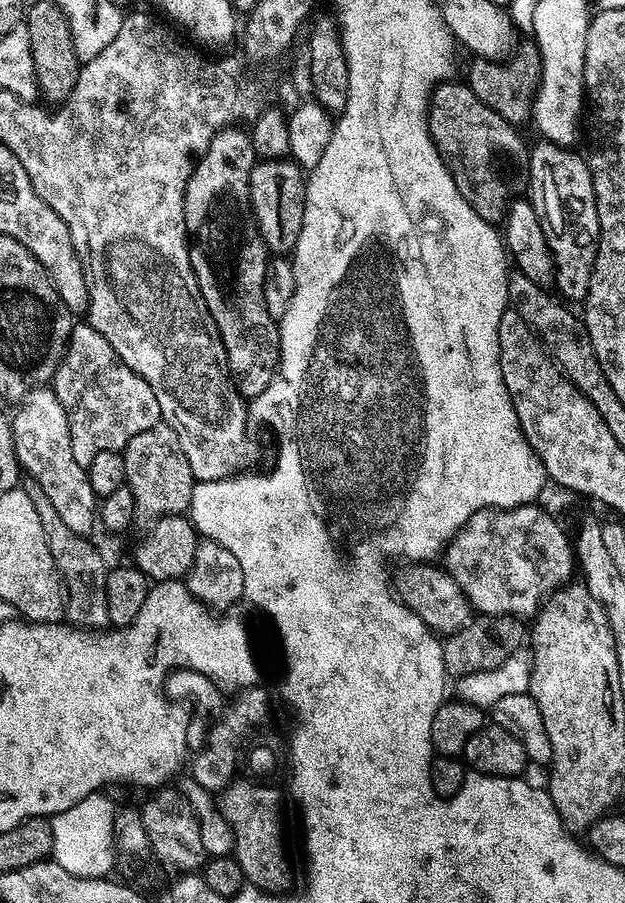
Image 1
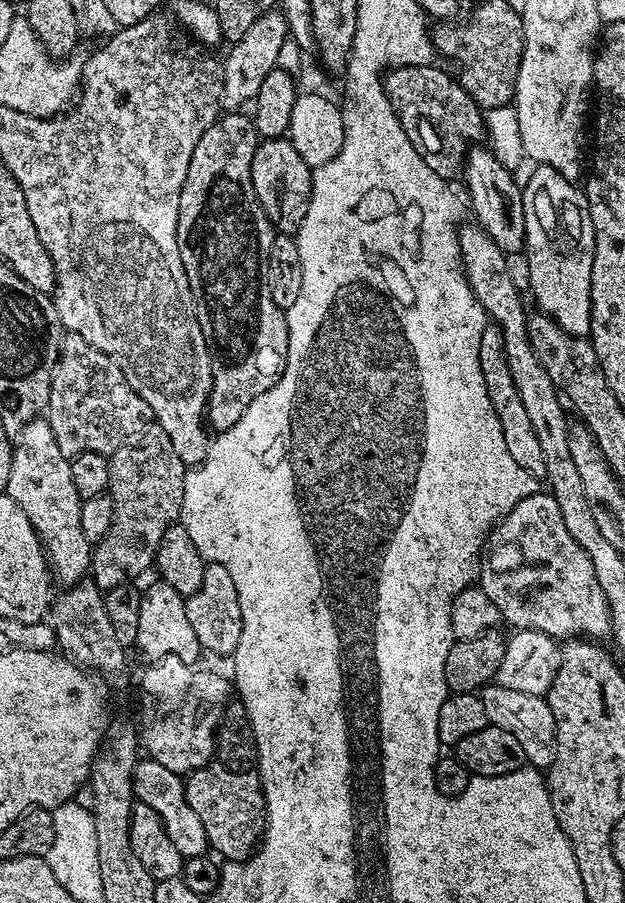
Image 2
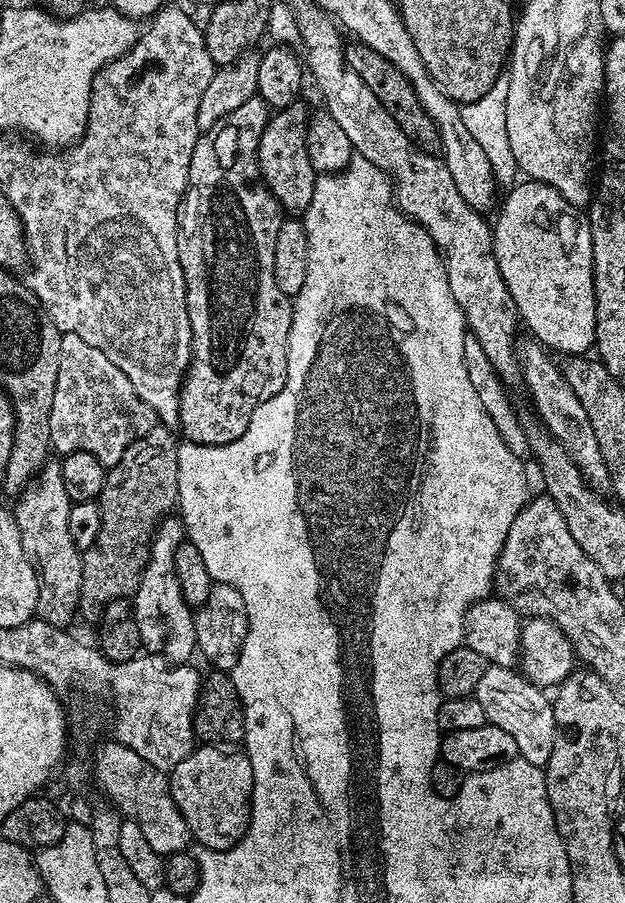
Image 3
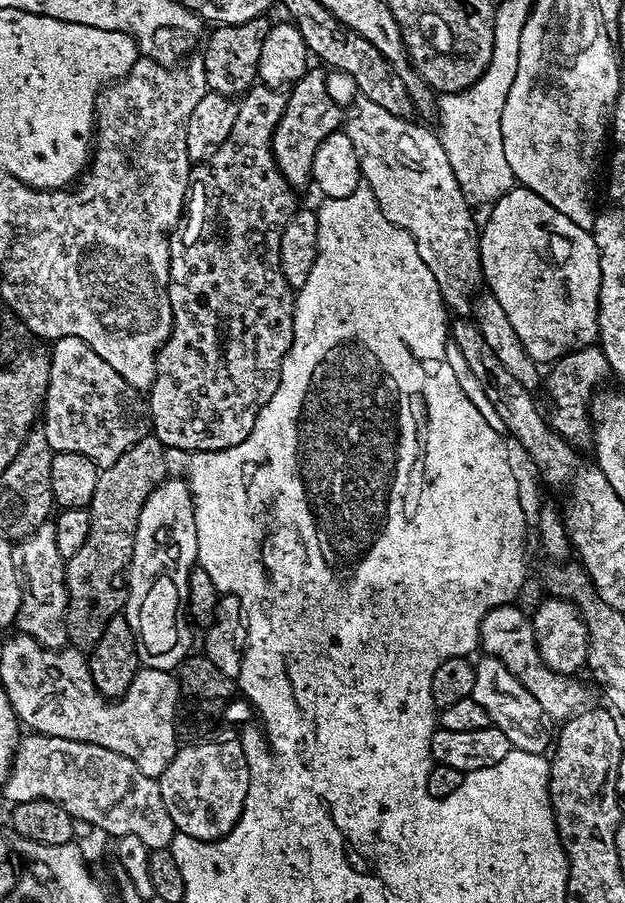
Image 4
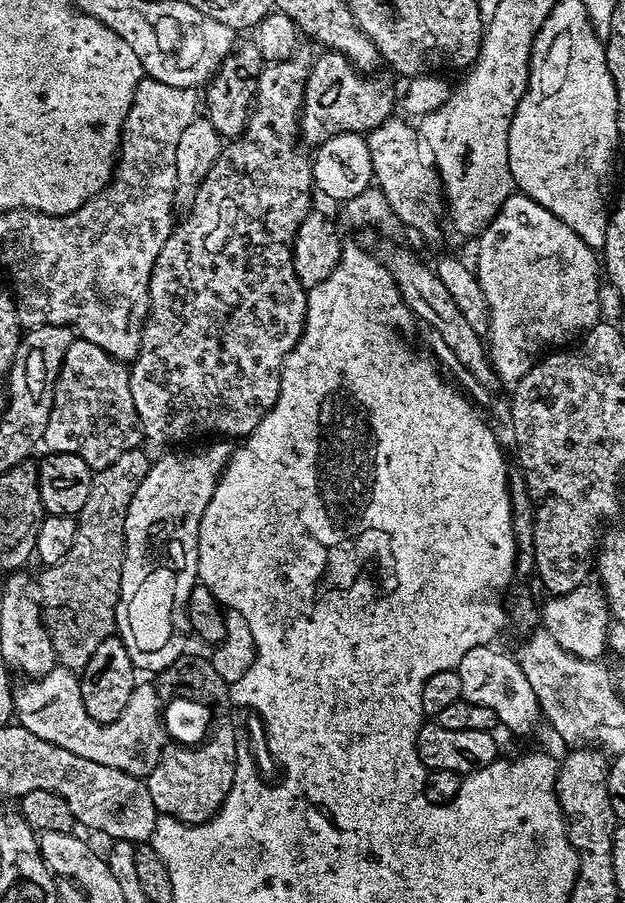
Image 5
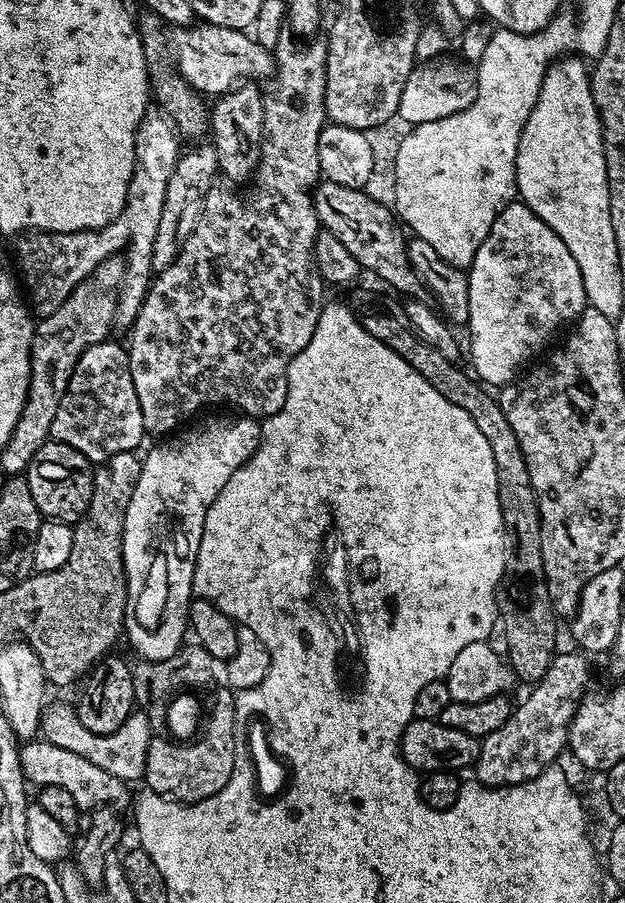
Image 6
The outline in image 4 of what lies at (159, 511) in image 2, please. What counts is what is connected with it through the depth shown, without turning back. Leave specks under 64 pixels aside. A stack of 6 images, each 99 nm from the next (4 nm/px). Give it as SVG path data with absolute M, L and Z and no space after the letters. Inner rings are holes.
M154 434L143 436L118 462L101 471L98 486L94 486L94 498L88 505L90 534L86 546L78 554L67 557L64 581L68 587L68 609L64 625L71 647L90 650L102 638L106 622L121 615L124 599L129 599L128 567L134 550L133 534L138 526L138 514L146 498L164 480L169 479L170 456L164 444Z

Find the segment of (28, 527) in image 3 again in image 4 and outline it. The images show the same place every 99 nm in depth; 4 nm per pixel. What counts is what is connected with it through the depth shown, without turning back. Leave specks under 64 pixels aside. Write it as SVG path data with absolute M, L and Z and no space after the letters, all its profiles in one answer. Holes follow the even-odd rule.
M49 522L38 526L36 532L31 532L15 545L14 555L18 565L19 575L22 577L22 599L20 609L16 615L15 627L21 633L34 638L44 648L63 648L69 643L68 631L64 625L66 610L68 609L68 587L64 581L66 558L58 550L55 523Z

